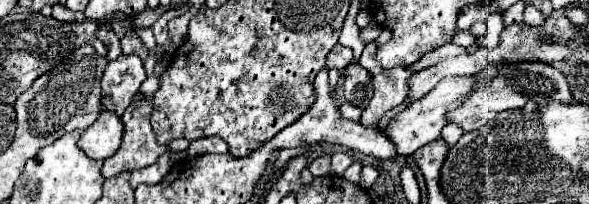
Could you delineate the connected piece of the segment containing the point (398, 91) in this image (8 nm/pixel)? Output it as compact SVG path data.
M375 42L367 44L359 58L359 64L371 72L375 88L373 98L361 116L363 126L377 126L385 112L399 106L405 100L405 94L409 92L409 78L413 76L413 72L407 68L381 70L381 66L375 60L375 46Z

